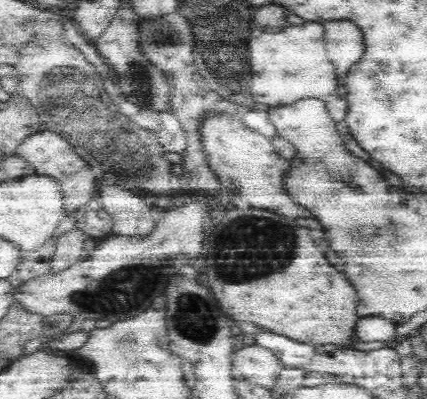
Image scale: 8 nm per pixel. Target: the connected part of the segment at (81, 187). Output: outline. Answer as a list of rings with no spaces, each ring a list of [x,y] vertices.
[[[38,130],[24,139],[16,154],[24,159],[38,176],[54,178],[60,184],[64,216],[72,216],[95,196],[97,179],[92,175],[87,162],[80,158],[67,140],[58,133]]]

